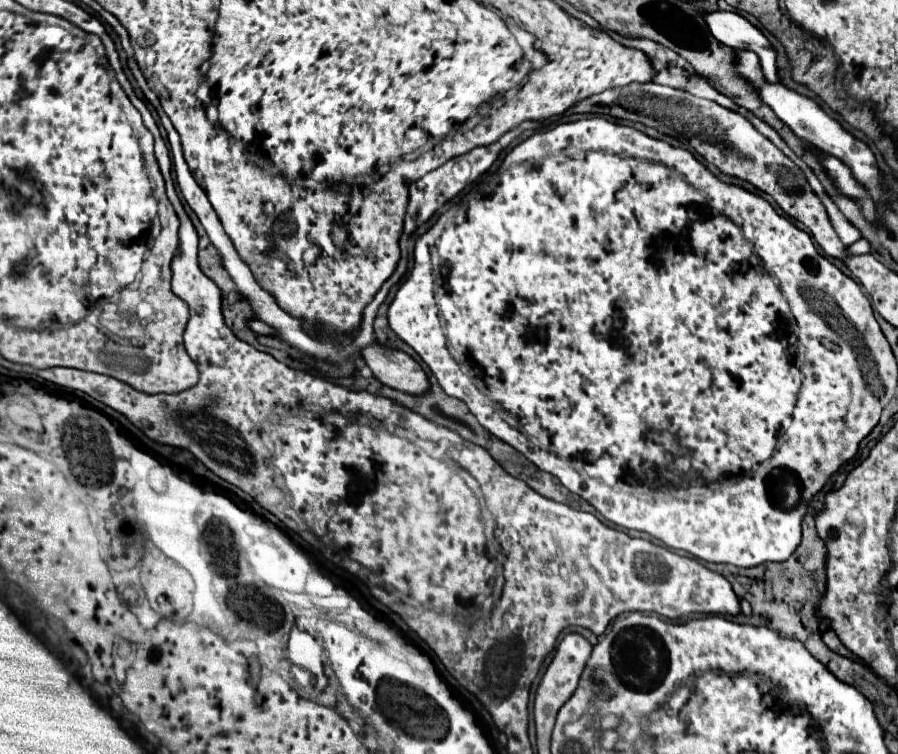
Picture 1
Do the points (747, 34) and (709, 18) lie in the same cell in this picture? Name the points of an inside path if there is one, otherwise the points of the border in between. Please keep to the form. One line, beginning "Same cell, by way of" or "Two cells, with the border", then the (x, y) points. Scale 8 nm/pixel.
Same cell, by way of (728, 20)

